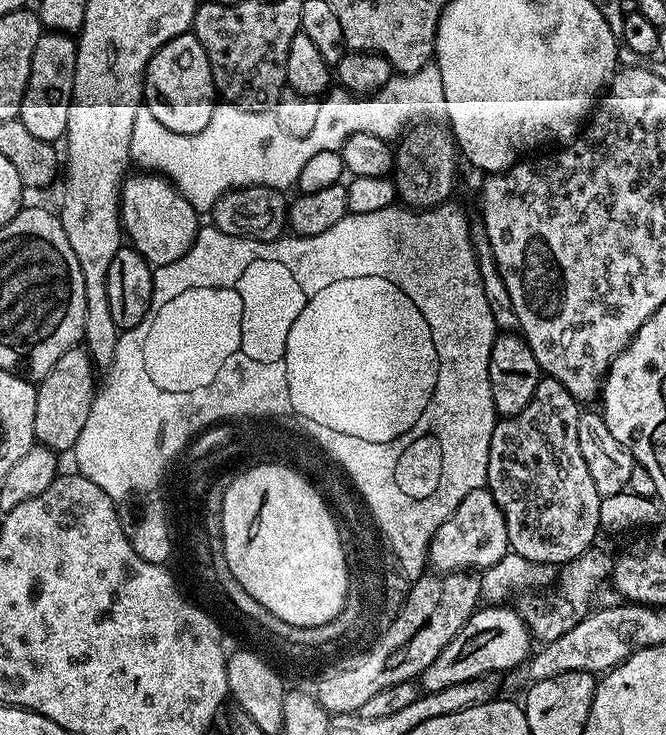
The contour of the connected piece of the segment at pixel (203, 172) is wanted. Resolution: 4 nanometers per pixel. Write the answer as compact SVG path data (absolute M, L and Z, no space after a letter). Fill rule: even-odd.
M428 63L422 70L407 74L393 75L391 82L373 96L353 96L351 92L332 90L320 100L320 109L315 125L310 134L294 137L279 125L271 111L251 112L249 108L240 108L227 102L217 103L210 114L210 122L206 122L206 130L198 134L174 134L174 130L166 130L154 114L146 106L138 110L134 118L134 134L130 138L132 160L140 163L141 169L152 174L167 176L172 185L186 198L197 213L211 213L212 207L220 196L233 192L235 188L246 186L266 186L267 188L291 189L296 183L298 174L302 174L302 166L306 166L309 158L322 150L339 152L341 146L350 138L350 134L374 134L374 138L395 141L413 122L421 118L436 122L444 116L446 110L446 94L442 90L442 74L435 63Z

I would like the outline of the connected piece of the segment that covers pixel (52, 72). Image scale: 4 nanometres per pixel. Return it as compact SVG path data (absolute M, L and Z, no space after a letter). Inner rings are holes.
M45 31L38 46L34 46L34 58L30 62L30 82L26 82L26 94L18 119L34 138L49 142L63 141L68 131L74 70L76 69L77 41L67 32Z

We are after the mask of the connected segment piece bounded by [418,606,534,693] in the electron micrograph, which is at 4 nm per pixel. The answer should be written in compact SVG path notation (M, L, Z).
M480 606L477 607L475 617L469 620L468 625L462 626L462 630L458 630L458 634L444 647L442 654L438 654L438 658L434 658L434 662L430 666L426 666L426 670L420 673L418 684L425 693L432 693L446 690L458 682L478 680L492 674L488 672L504 674L525 663L533 648L534 637L528 631L528 623L517 609L516 612L512 608L507 612L485 612L484 607Z

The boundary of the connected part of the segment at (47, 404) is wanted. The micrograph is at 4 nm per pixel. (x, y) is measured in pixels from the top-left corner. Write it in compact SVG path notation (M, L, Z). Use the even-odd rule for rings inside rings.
M77 346L66 350L58 362L54 362L54 370L46 374L44 379L39 381L36 390L36 417L34 418L34 434L39 443L51 448L57 454L63 452L71 453L78 442L78 434L82 434L82 426L86 426L86 418L90 418L90 406L92 399L96 397L98 391L98 380L96 384L97 369L92 362L92 356L88 349Z

